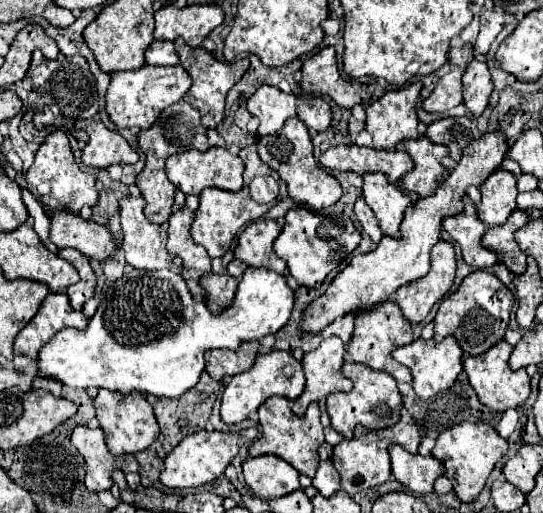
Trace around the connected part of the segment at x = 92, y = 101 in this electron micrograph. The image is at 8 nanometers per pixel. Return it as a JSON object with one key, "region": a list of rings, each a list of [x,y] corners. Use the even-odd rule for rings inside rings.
{"region":[[[39,50],[33,52],[33,62],[27,72],[27,78],[33,84],[33,90],[39,94],[39,100],[35,104],[33,124],[37,130],[45,130],[47,126],[69,126],[69,118],[95,118],[99,112],[99,98],[95,88],[95,78],[89,70],[89,64],[81,56],[59,60],[45,60]]]}

